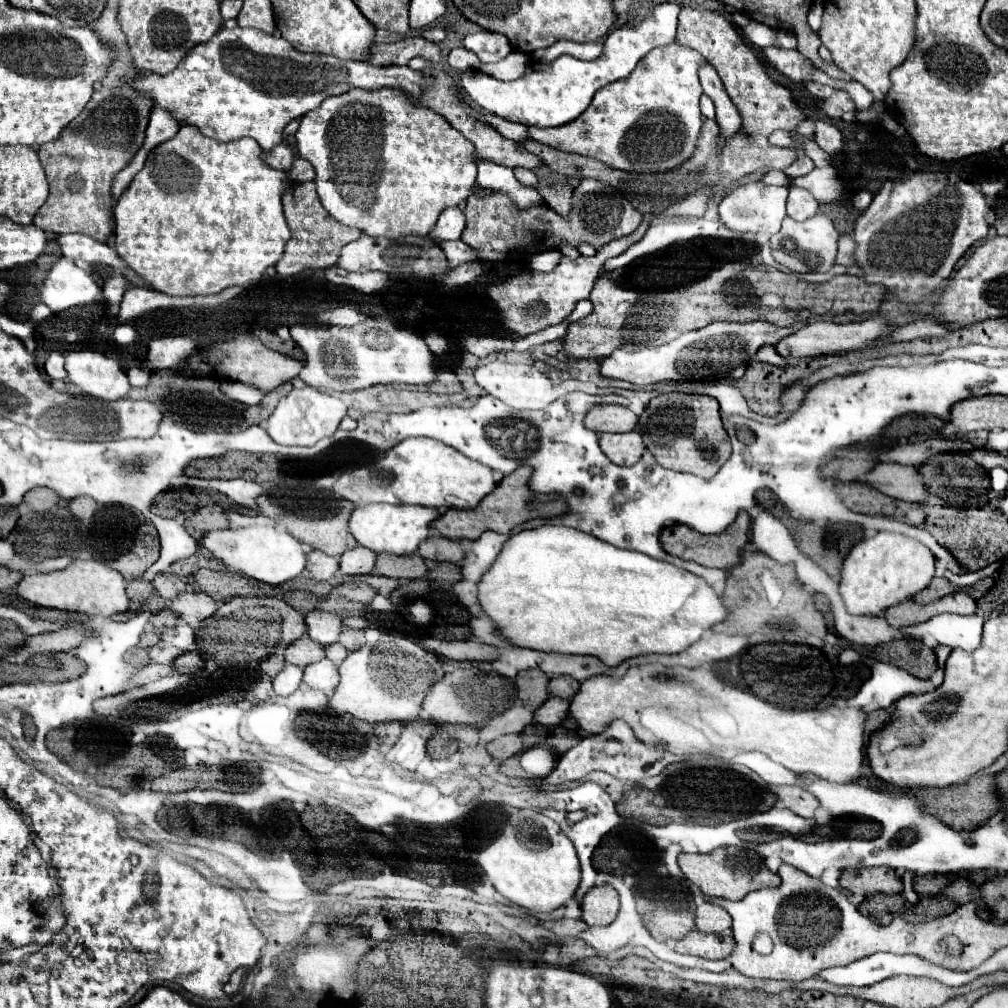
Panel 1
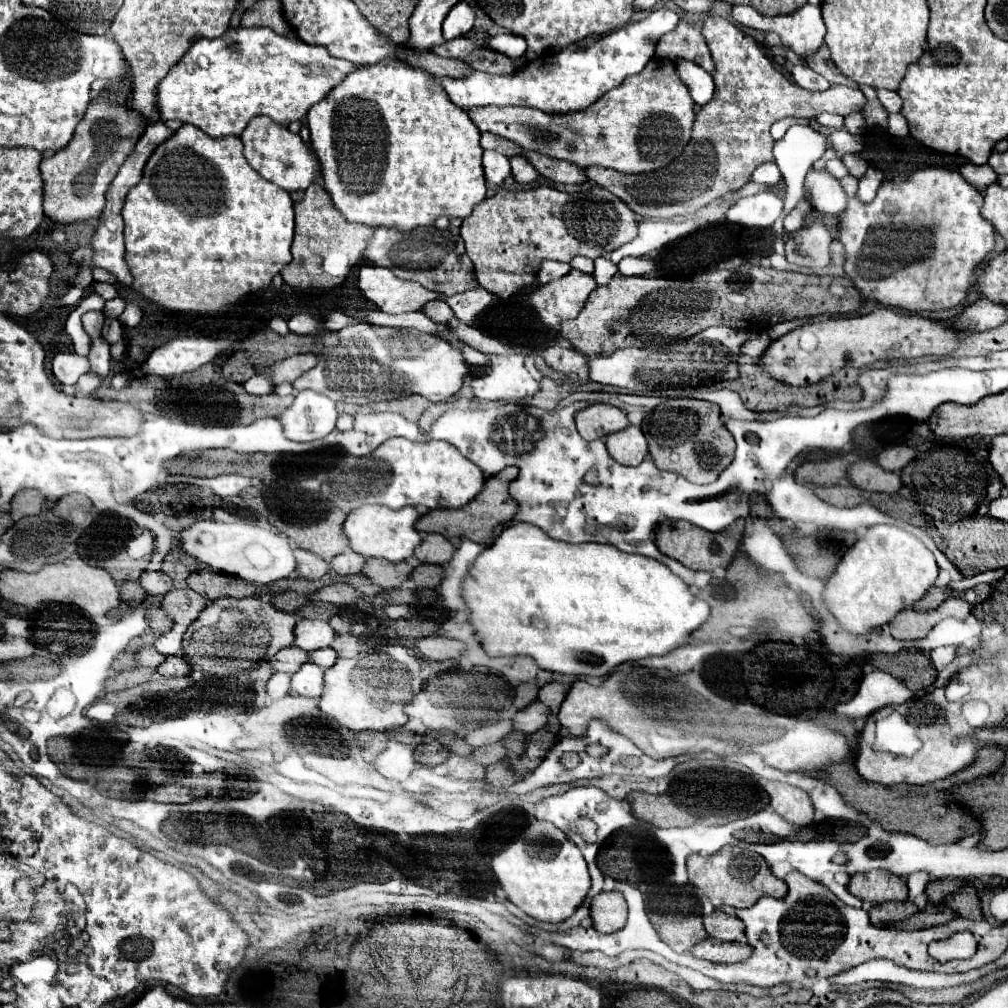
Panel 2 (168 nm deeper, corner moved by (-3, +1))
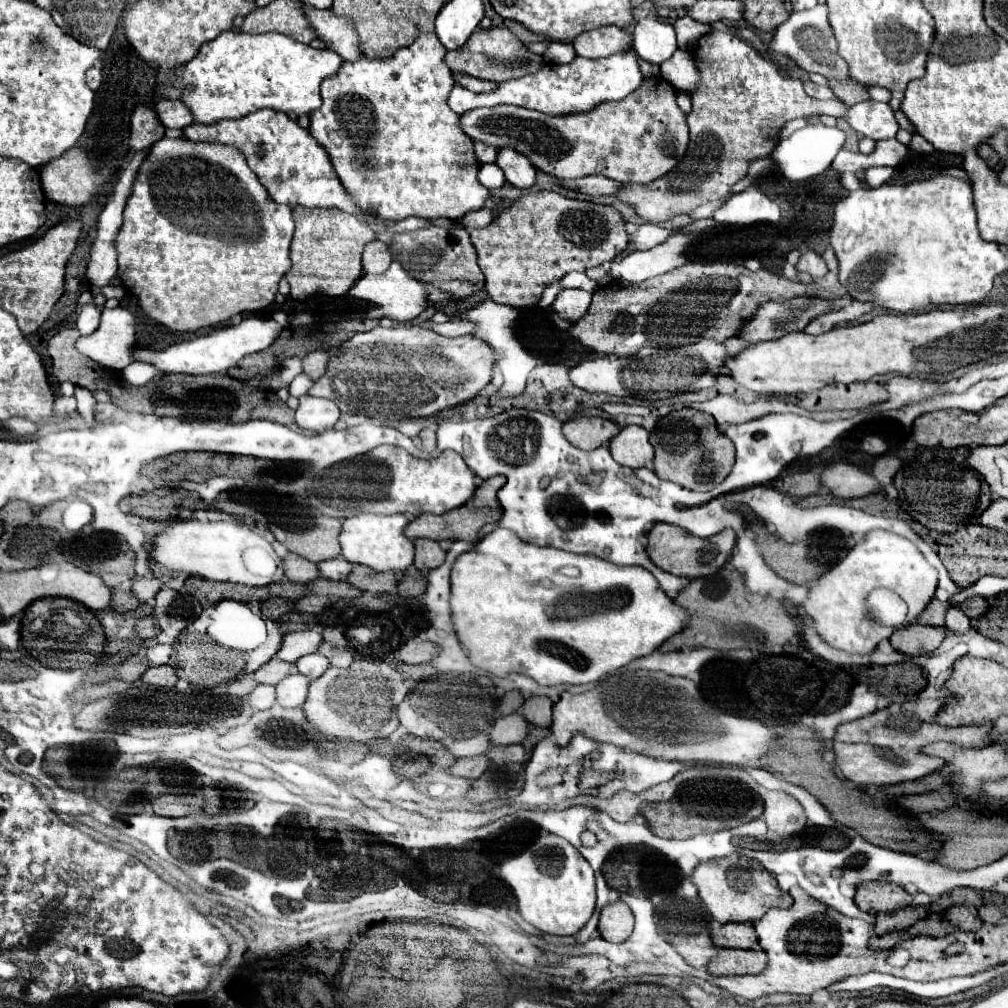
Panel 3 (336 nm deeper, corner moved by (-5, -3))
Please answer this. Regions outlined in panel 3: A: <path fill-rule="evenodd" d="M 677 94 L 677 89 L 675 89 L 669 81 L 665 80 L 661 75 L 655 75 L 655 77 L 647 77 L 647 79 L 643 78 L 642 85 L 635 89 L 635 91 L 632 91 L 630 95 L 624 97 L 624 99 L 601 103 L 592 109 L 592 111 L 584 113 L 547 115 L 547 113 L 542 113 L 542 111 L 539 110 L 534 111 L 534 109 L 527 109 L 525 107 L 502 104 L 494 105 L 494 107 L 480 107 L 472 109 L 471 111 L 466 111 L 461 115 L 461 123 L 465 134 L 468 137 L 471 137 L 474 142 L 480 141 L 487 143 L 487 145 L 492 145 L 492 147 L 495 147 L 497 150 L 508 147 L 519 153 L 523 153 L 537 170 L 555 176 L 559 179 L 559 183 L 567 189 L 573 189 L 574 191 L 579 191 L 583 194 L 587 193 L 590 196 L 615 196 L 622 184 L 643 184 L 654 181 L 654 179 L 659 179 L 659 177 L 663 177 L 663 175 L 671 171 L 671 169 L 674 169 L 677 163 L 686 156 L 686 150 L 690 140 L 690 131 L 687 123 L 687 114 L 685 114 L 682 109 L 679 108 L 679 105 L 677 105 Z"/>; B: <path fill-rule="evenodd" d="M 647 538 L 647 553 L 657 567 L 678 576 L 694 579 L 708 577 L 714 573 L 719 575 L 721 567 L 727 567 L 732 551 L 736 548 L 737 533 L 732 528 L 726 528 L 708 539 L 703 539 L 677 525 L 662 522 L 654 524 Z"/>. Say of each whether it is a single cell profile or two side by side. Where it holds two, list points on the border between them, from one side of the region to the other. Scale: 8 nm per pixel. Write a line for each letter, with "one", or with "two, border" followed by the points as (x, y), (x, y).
A: two, border (558, 178), (575, 178), (589, 174), (600, 174), (622, 183)
B: one

